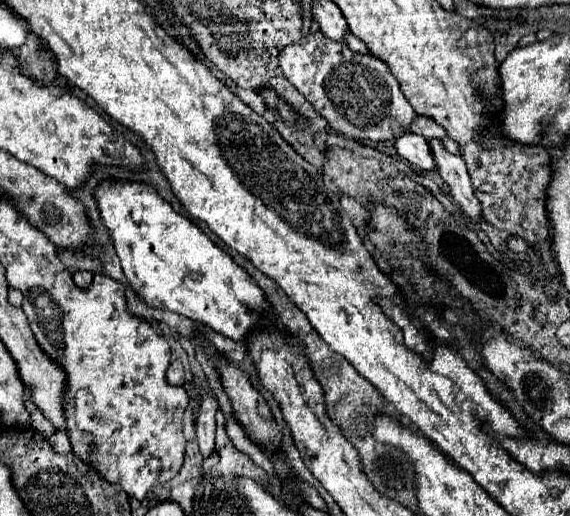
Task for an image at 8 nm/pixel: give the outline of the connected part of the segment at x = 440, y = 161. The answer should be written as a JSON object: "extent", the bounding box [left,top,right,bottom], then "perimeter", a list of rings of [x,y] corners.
{"extent":[430,138,480,220],"perimeter":[[[432,138],[430,140],[430,148],[432,148],[434,162],[438,166],[440,176],[450,186],[452,198],[460,204],[464,214],[468,214],[470,218],[478,220],[478,216],[480,216],[480,202],[474,198],[472,182],[470,182],[470,176],[468,176],[468,170],[466,170],[466,162],[460,156],[450,154],[444,148],[440,138]]]}

